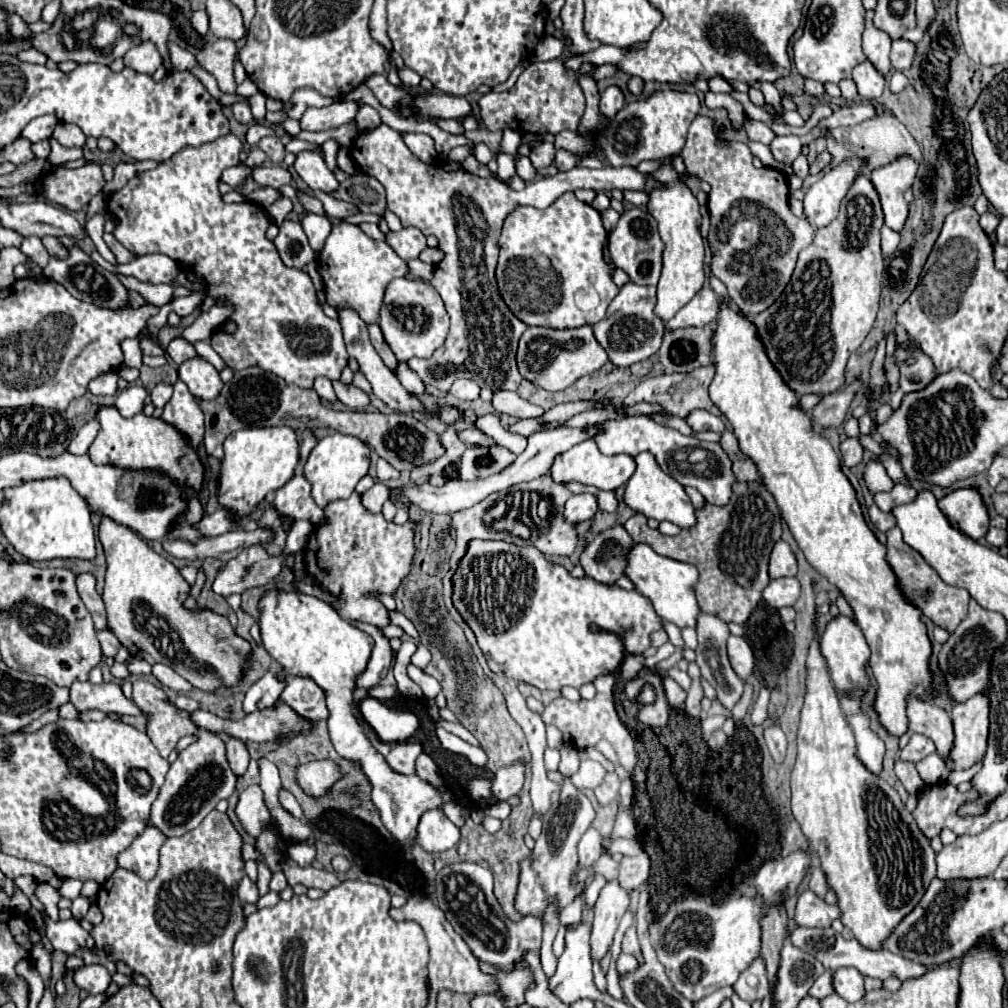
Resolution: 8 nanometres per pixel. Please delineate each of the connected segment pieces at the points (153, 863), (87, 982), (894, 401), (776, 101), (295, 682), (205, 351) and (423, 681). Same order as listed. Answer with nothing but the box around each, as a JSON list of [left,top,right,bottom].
[[118,827,166,881],[72,965,110,995],[874,343,938,409],[752,81,784,111],[278,677,328,723],[194,341,226,371],[408,663,440,697]]

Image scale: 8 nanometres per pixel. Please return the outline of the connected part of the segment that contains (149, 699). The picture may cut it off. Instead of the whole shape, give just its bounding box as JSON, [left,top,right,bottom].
[132,679,198,759]

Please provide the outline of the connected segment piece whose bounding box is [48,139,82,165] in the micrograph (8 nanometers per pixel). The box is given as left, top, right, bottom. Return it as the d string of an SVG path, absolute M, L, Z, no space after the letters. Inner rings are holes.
M52 139L50 143L52 143L52 151L48 155L48 163L50 165L60 165L60 163L66 163L66 161L76 161L76 159L82 157L82 149L62 147L56 139Z

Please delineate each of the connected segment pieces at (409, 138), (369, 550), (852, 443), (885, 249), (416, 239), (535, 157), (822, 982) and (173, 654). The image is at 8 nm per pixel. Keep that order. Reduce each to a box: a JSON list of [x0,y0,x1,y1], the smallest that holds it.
[[402,133,438,163],[304,493,414,627],[840,437,864,467],[880,227,900,255],[386,227,428,261],[530,143,556,169],[810,971,834,999],[98,513,252,691]]

